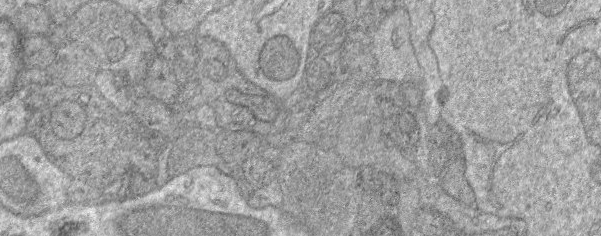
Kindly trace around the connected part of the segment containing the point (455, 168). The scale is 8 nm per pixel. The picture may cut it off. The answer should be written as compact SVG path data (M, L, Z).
M452 158L439 182L452 197L465 205L475 206L475 194L465 177L465 162L461 158Z

